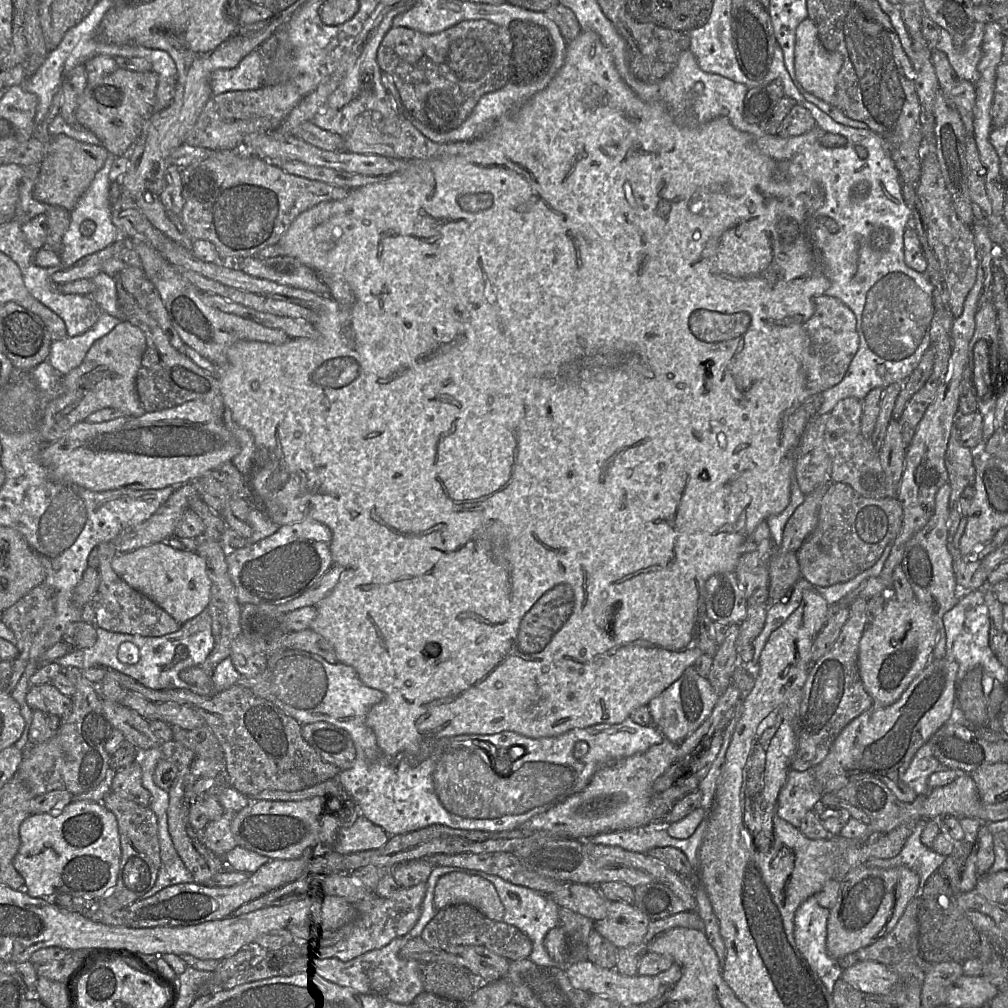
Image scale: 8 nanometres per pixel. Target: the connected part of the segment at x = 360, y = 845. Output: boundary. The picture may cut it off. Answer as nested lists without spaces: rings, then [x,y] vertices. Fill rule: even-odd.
[[[362,815],[343,831],[338,847],[348,852],[359,853],[383,847],[390,837],[381,826]]]

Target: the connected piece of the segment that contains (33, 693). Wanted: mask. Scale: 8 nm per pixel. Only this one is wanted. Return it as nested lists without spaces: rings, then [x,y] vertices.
[[[51,683],[31,686],[26,701],[33,711],[41,710],[59,718],[67,716],[72,708],[71,698],[60,693]]]

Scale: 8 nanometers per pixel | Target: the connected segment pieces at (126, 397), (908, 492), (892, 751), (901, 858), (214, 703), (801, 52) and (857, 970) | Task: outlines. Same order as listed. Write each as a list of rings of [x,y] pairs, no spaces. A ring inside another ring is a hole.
[[[121,321],[108,334],[95,341],[82,363],[63,376],[62,393],[47,405],[41,424],[41,437],[44,443],[58,440],[76,423],[86,420],[90,414],[103,408],[115,408],[124,412],[125,415],[134,417],[145,414],[146,410],[140,402],[136,389],[136,376],[146,347],[144,332],[127,321]]]
[[[981,223],[972,225],[976,245],[978,262],[976,281],[969,291],[961,315],[954,319],[951,338],[951,357],[947,374],[939,387],[933,402],[928,406],[921,419],[912,441],[906,448],[905,467],[896,498],[903,508],[903,523],[898,537],[892,545],[891,553],[886,560],[880,578],[885,588],[889,590],[892,584],[892,574],[900,566],[905,543],[918,531],[923,529],[933,514],[935,497],[938,490],[949,484],[949,475],[945,466],[945,453],[953,424],[959,417],[958,406],[960,398],[960,384],[965,367],[968,363],[969,343],[975,331],[975,316],[982,304],[991,299],[993,281],[993,263],[997,248],[989,238],[988,231]]]
[[[932,659],[895,703],[889,706],[873,704],[870,709],[853,719],[839,733],[822,763],[814,767],[814,777],[822,793],[835,793],[850,782],[876,778],[886,784],[899,801],[913,802],[918,794],[902,781],[902,776],[918,750],[948,722],[955,700],[957,671],[958,664],[953,660]]]
[[[928,819],[920,820],[911,835],[907,838],[900,853],[889,859],[869,859],[866,867],[895,868],[899,866],[914,870],[920,877],[920,888],[923,889],[928,878],[940,867],[946,856],[936,853],[921,842],[921,833]]]
[[[108,669],[125,689],[155,702],[176,702],[197,712],[218,739],[225,756],[226,784],[246,797],[263,790],[299,791],[336,778],[341,770],[326,761],[301,734],[302,725],[270,701],[255,696],[251,690],[235,684],[211,695],[200,695],[185,688],[155,690],[130,676]]]
[[[809,17],[804,19],[796,29],[794,52],[795,76],[802,88],[824,102],[837,106],[836,79],[842,64],[842,55],[827,50],[820,42],[816,24]]]
[[[859,961],[845,969],[842,979],[857,990],[874,995],[891,992],[898,983],[898,975],[875,961]]]

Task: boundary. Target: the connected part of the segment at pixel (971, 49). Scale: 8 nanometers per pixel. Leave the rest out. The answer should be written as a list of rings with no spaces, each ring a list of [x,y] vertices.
[[[975,22],[973,33],[959,48],[954,45],[951,35],[942,29],[937,42],[929,45],[932,49],[940,50],[947,55],[949,63],[959,79],[975,84],[980,78],[978,64],[982,57],[984,32],[985,24]]]

